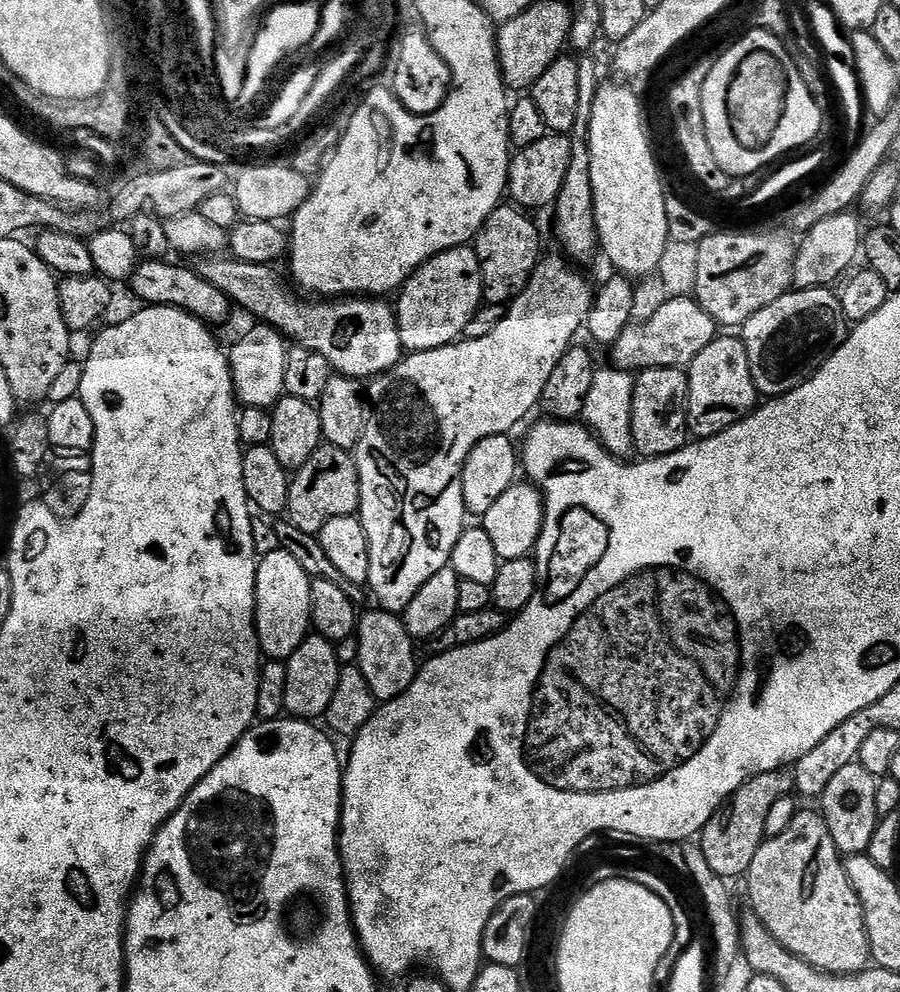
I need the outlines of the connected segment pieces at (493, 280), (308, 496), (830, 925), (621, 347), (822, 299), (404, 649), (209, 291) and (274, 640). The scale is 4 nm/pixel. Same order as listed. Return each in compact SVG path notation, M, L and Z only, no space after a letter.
M501 206L494 209L488 221L481 226L476 235L474 247L482 270L484 304L512 303L530 282L536 265L542 259L540 252L540 232L532 225L531 215L525 214L515 206Z
M321 443L308 463L291 477L290 502L287 519L298 529L312 536L317 535L330 518L355 516L360 510L360 475L356 469L356 457L352 452Z
M797 811L794 822L790 822L782 834L767 837L758 854L754 854L754 862L750 862L747 880L751 911L756 913L766 930L770 930L770 934L774 934L774 938L778 938L786 950L810 966L822 972L832 972L835 976L851 976L869 967L872 948L868 944L862 902L854 886L850 886L842 853L834 846L834 838L830 838L830 830L819 811Z
M673 295L654 314L654 318L629 324L626 330L611 345L611 363L623 372L639 374L645 368L683 368L714 342L718 335L718 325L706 310L691 295Z
M831 287L789 290L742 325L750 374L761 397L775 398L793 392L848 341L850 322L840 308L839 295L832 291Z
M375 610L359 617L358 658L356 664L369 683L373 697L378 702L387 702L398 698L416 681L418 660L416 664L416 648L414 637L409 634L403 619L395 612Z
M148 260L137 263L136 269L132 272L130 281L132 292L138 299L144 300L145 305L157 308L180 308L183 312L189 312L203 320L209 326L224 324L228 315L234 311L234 305L218 286L206 282L195 267L183 268L180 264L167 264L164 260Z
M283 550L259 557L256 566L256 637L268 660L288 661L310 634L312 582L294 556Z

